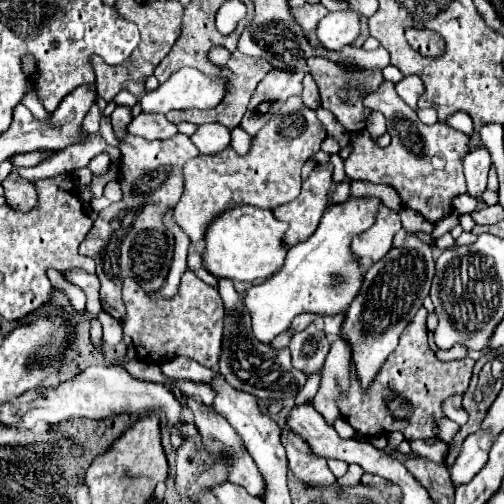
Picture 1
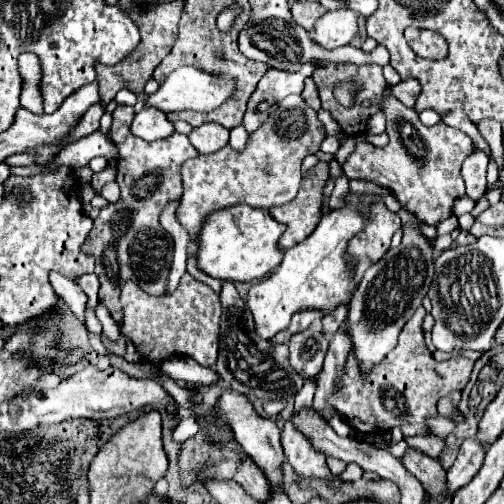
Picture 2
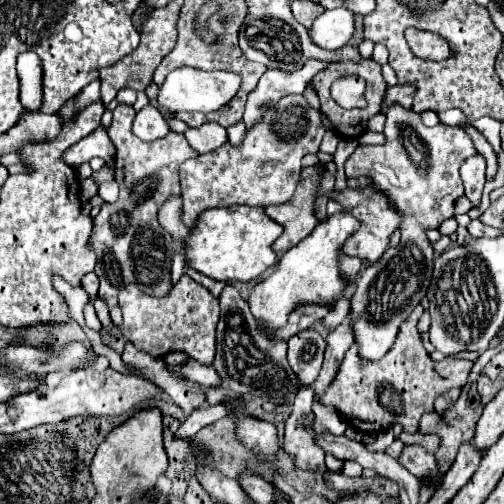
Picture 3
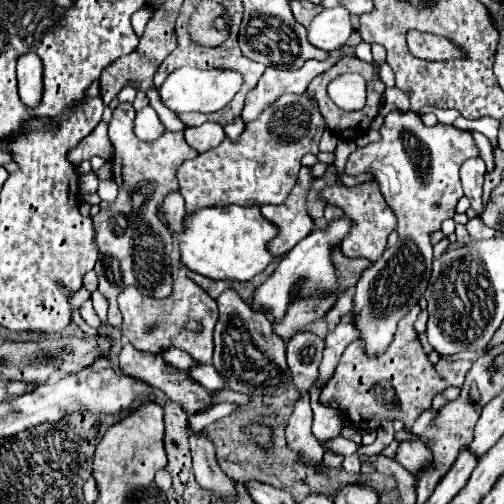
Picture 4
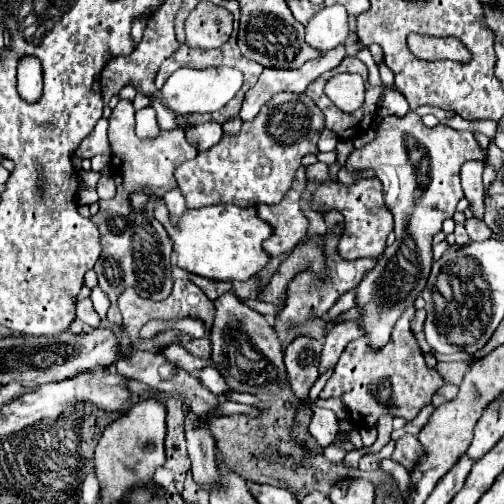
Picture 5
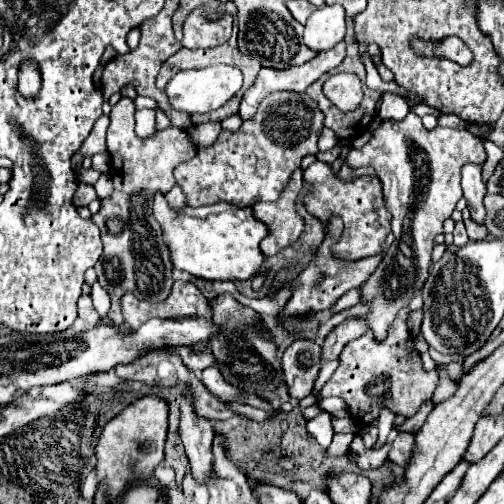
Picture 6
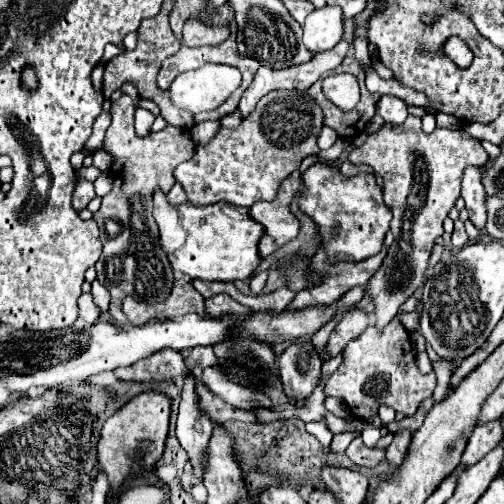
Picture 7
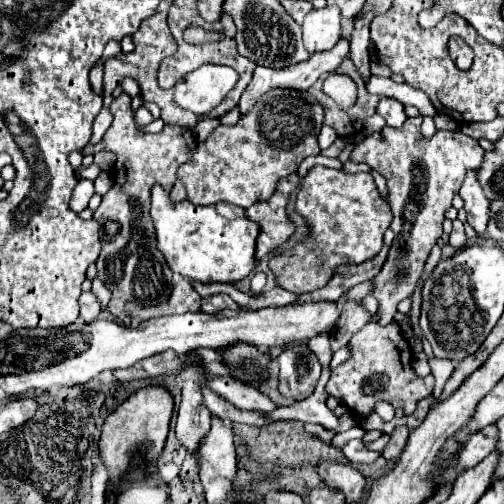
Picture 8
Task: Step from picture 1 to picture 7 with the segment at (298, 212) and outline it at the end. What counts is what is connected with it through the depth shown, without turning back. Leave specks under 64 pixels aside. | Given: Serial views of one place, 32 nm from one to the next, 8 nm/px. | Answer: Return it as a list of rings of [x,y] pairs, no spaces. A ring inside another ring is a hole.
[[[292,172],[282,184],[274,200],[270,202],[256,202],[250,206],[248,214],[252,220],[264,226],[264,234],[258,242],[258,254],[262,258],[276,252],[280,246],[296,238],[298,234],[298,220],[290,212],[290,200],[298,194],[302,182],[300,172]]]

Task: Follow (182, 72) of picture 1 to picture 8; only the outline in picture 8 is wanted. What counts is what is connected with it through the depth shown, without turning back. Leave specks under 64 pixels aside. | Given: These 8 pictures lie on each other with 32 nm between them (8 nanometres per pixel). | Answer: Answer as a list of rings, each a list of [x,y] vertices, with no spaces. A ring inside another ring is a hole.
[[[204,64],[176,82],[174,100],[194,114],[208,114],[226,98],[236,80],[236,70],[228,66]]]

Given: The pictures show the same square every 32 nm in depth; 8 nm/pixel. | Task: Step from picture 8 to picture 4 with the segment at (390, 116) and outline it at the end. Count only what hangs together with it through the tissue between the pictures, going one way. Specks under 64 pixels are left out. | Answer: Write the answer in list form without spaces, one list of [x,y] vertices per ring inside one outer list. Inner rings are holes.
[[[386,88],[384,92],[384,100],[380,106],[380,116],[386,116],[388,112],[398,110],[398,112],[408,112],[410,104],[408,104],[408,94],[400,92],[400,88]]]

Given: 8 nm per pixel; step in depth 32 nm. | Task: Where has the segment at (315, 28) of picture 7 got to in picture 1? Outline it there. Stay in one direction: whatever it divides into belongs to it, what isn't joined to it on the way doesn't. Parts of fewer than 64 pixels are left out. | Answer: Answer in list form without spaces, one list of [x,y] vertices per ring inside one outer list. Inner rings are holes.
[[[352,10],[328,12],[316,26],[318,42],[328,50],[352,44],[360,34],[360,16]]]

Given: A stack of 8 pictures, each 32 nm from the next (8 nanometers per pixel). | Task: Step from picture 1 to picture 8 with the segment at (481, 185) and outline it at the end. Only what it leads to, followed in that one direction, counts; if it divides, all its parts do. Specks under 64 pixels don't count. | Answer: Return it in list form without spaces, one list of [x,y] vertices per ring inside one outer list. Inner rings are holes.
[[[476,170],[468,172],[468,176],[464,178],[460,196],[464,200],[468,224],[476,230],[478,236],[486,236],[486,224],[490,220],[490,200],[484,196],[484,192],[476,180]]]

